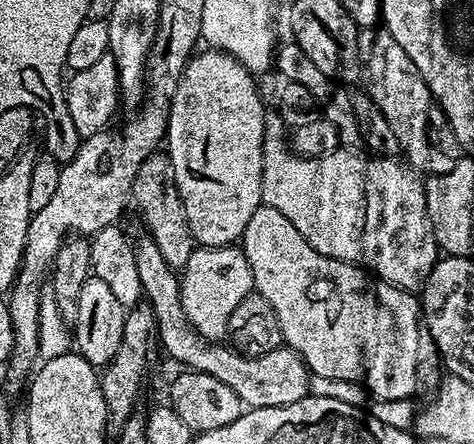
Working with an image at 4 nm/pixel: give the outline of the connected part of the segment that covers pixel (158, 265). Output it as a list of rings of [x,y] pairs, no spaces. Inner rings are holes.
[[[144,233],[139,240],[135,240],[136,260],[138,261],[138,281],[142,281],[143,298],[147,306],[151,307],[156,315],[156,334],[159,346],[181,368],[190,371],[210,373],[210,377],[218,377],[218,381],[230,385],[234,393],[244,402],[245,408],[254,407],[281,407],[294,405],[294,401],[302,401],[310,394],[308,381],[310,372],[307,365],[297,351],[287,345],[282,345],[270,353],[262,353],[258,357],[240,355],[224,345],[204,339],[190,325],[186,313],[182,309],[180,300],[180,280],[177,272],[169,266],[162,257],[162,249],[152,239],[151,235]]]

